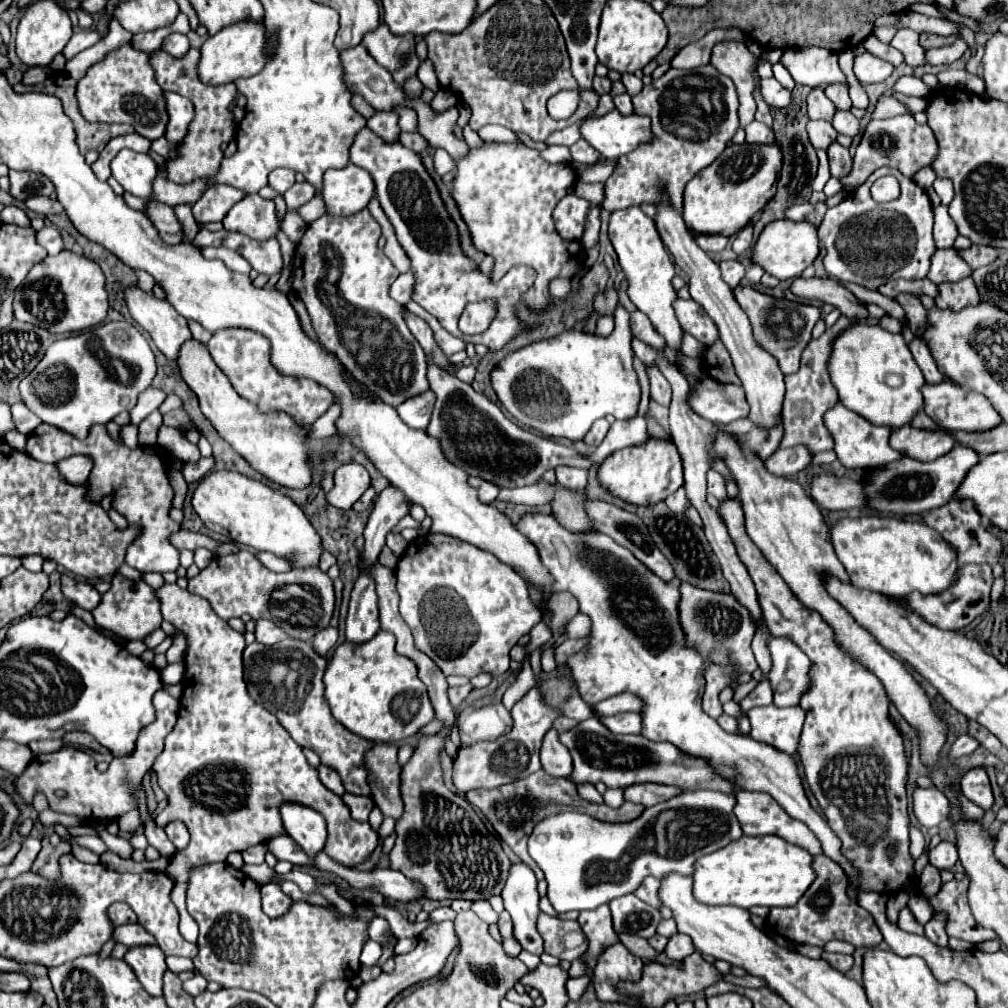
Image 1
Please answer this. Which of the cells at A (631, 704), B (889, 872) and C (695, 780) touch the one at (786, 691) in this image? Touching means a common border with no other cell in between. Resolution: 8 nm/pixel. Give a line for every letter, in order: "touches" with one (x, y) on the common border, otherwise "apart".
A: apart
B: touches (806, 657)
C: apart

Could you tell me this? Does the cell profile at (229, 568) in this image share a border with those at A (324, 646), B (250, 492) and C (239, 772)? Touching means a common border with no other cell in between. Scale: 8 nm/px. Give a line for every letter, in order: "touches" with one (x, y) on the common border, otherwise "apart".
A: touches (319, 631)
B: touches (305, 567)
C: touches (208, 603)

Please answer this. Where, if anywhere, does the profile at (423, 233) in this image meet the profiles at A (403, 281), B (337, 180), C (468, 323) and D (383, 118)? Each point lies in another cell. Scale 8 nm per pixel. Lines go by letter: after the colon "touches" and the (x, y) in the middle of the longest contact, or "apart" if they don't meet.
A: touches (414, 285)
B: touches (368, 173)
C: touches (464, 310)
D: touches (380, 137)

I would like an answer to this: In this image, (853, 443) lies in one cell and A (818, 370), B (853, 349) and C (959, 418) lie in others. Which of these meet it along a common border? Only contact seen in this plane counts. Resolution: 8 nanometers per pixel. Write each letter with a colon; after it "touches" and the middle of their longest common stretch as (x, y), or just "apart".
A: touches (826, 426)
B: touches (862, 416)
C: apart

